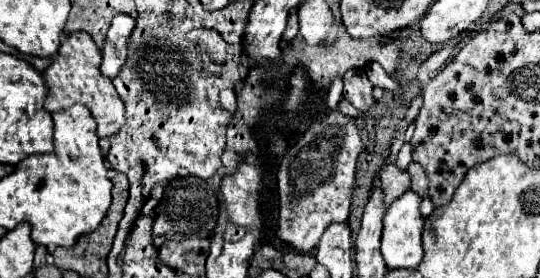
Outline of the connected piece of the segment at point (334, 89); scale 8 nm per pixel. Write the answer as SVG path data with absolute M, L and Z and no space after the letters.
M335 78L333 80L333 84L326 96L326 104L329 108L334 109L337 107L340 99L342 98L343 93L343 79Z

